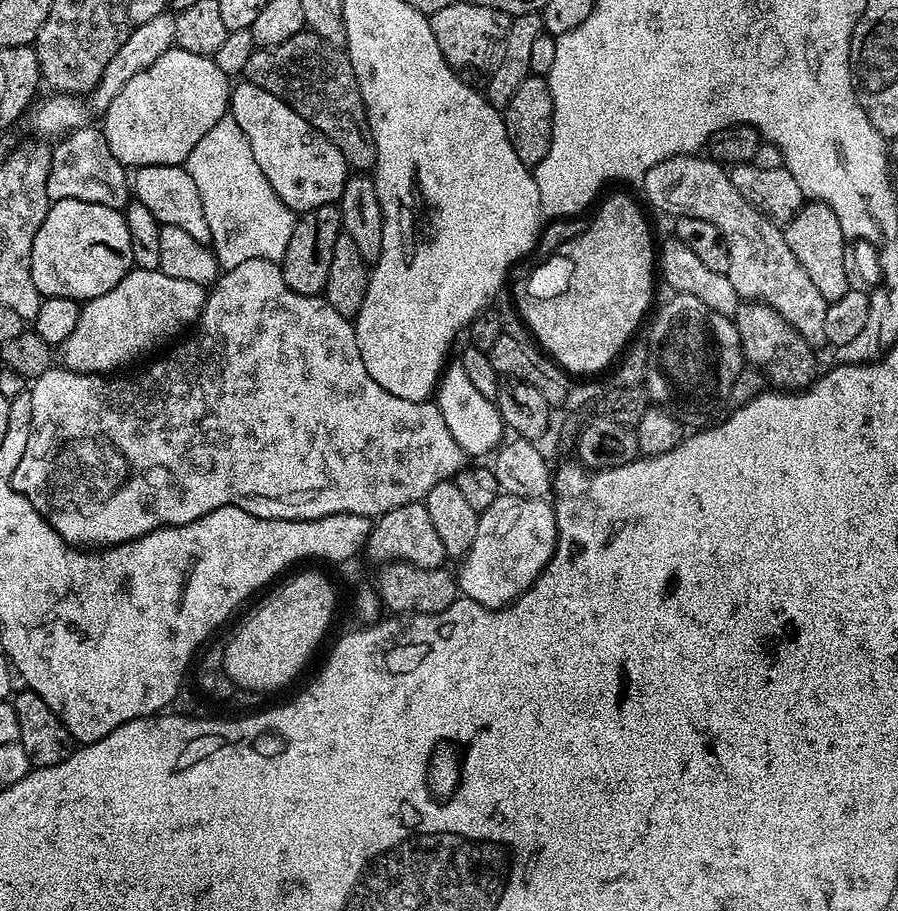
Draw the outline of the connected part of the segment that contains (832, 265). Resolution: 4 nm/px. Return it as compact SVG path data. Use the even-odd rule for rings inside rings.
M819 202L805 203L803 208L796 212L793 220L783 225L782 231L786 238L786 246L796 255L798 262L802 262L802 270L814 282L815 288L829 302L842 298L842 294L850 291L846 282L846 237L842 226L838 226L838 217L828 204Z

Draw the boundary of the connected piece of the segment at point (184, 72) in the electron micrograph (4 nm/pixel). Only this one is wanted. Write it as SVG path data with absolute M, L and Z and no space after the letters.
M177 47L168 49L152 66L129 80L104 113L102 131L110 152L126 168L183 165L199 139L227 115L231 89L231 79L217 66L213 57L193 54Z

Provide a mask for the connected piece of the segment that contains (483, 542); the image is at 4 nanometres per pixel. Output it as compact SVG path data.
M501 494L494 506L479 513L478 531L470 550L459 561L458 588L467 599L478 602L484 608L506 608L524 593L544 572L545 566L556 549L556 510L547 499L518 498Z

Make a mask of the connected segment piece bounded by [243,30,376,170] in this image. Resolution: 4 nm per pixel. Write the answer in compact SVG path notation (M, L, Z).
M305 30L294 34L294 38L286 38L286 42L278 46L252 52L243 75L247 83L270 90L270 94L286 102L303 120L310 122L310 126L330 138L330 142L342 150L349 169L375 169L374 134L362 102L360 83L356 81L352 63L343 47Z

